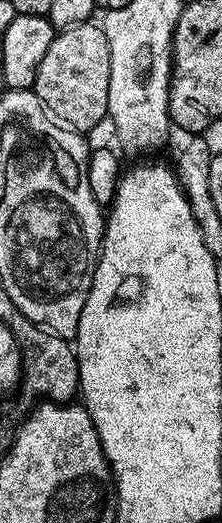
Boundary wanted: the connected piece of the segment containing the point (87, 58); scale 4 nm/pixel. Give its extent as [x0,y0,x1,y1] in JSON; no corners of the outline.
[32,21,110,133]

